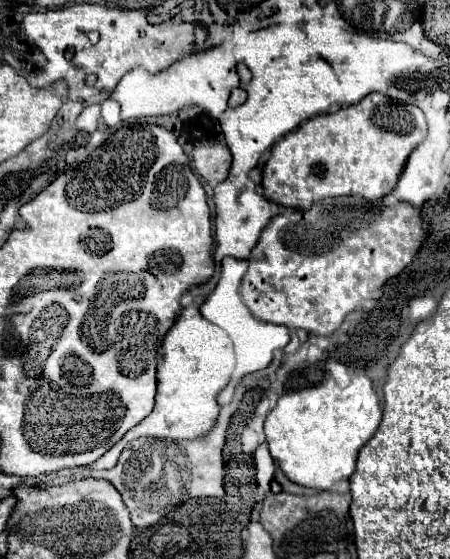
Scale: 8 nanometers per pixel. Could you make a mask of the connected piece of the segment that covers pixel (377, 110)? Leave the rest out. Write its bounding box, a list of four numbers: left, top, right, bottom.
[262,93,426,209]

